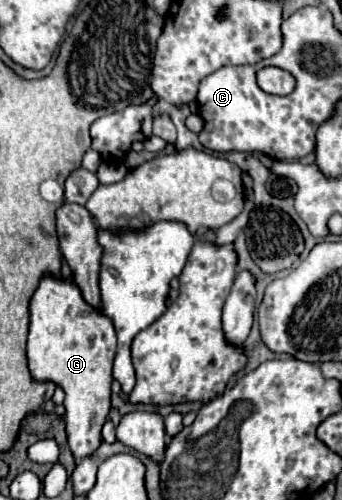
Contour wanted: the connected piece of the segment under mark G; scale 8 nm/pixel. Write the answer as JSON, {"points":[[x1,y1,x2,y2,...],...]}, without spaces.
{"points":[[45,273,35,289,29,305,31,321,29,321,29,339,27,339,27,359,31,377,39,383,55,383,65,391,65,425,67,425,67,441,75,457,89,457,101,443,101,427,109,415,111,407,111,365,117,351,117,335,111,319,103,315,103,311,95,311,95,307,87,307,79,287,71,279,55,277]]}

